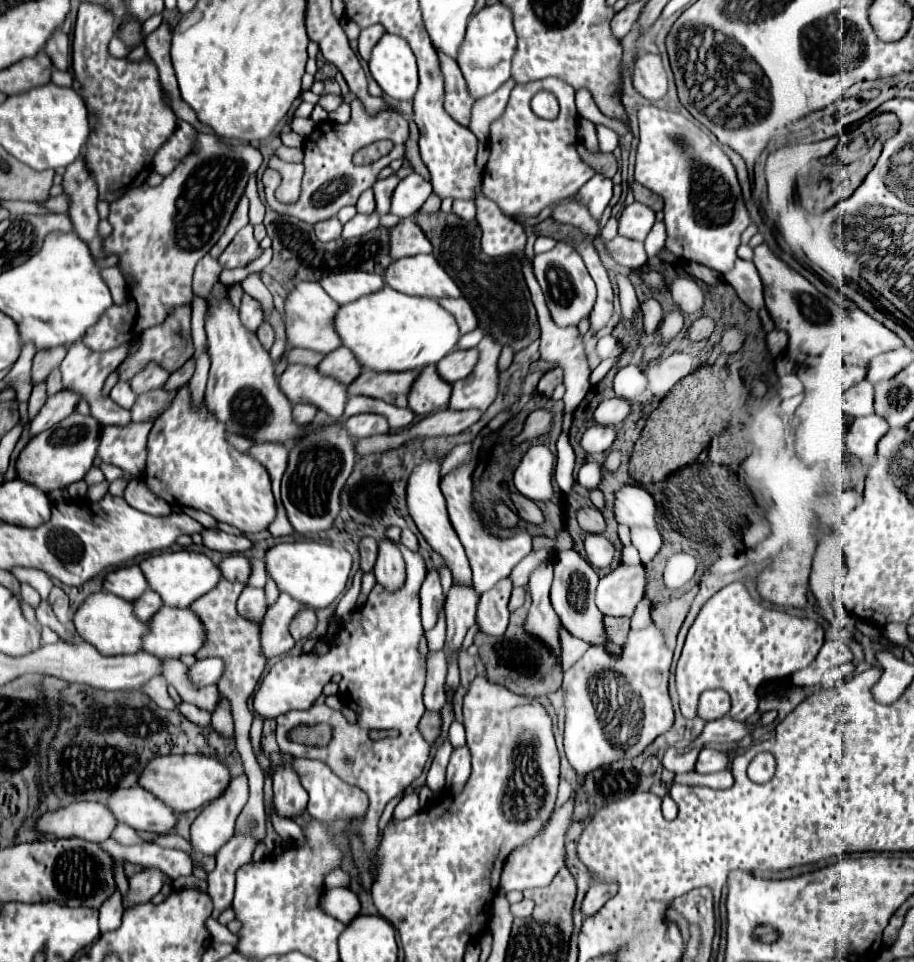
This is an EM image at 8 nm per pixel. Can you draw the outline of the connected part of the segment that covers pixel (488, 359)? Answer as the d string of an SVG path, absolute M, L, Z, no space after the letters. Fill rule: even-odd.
M483 338L477 350L479 362L475 370L467 378L453 384L453 394L449 400L451 410L475 408L479 412L485 412L497 396L497 360L501 348L497 346L497 342Z

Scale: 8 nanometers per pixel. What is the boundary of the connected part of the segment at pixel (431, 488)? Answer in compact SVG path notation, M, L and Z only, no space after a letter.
M429 458L429 462L423 462L419 464L409 482L407 482L407 506L409 506L409 514L411 518L415 520L417 528L421 530L421 534L427 538L427 542L433 546L433 550L437 550L447 566L451 568L453 572L453 580L455 582L461 582L461 584L471 584L471 568L469 568L469 560L465 558L465 550L447 518L447 508L445 508L445 498L441 494L441 488L439 488L439 470L441 470L441 464L435 460L435 458Z

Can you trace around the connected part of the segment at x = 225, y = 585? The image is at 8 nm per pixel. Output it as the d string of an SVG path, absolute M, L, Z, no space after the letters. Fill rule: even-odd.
M221 580L213 590L209 590L209 594L203 594L201 598L197 598L197 602L193 602L191 610L199 616L203 628L205 628L205 644L203 648L195 654L195 658L207 658L207 656L217 656L223 660L225 670L221 680L217 682L219 692L229 700L231 704L231 714L235 720L235 740L237 740L237 752L241 756L245 774L249 778L249 800L243 808L243 812L237 818L237 832L245 832L245 822L249 824L251 820L257 824L257 840L263 840L265 834L265 810L263 810L263 772L257 766L255 760L255 752L253 752L253 744L249 738L249 730L251 730L251 722L253 722L253 714L247 708L247 700L253 694L263 666L265 666L265 658L261 656L261 648L259 648L259 630L257 624L251 620L245 620L241 616L237 616L235 610L235 602L241 594L245 586L243 584L233 584L233 582L225 582Z

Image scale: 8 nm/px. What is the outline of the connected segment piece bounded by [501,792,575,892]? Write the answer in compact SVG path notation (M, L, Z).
M575 792L571 794L571 798L557 808L547 826L543 828L543 832L539 836L535 836L531 842L519 846L513 850L513 854L509 854L509 858L505 860L507 864L503 866L503 874L501 874L501 890L527 890L527 888L535 888L535 886L547 886L553 876L565 866L565 836L567 830L571 826L571 818L573 818L573 810L575 810Z

